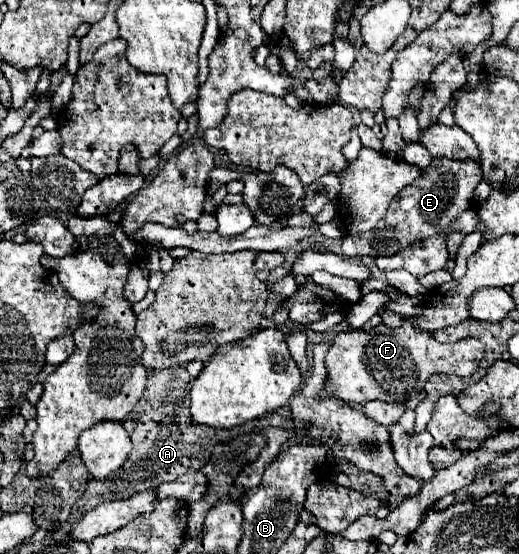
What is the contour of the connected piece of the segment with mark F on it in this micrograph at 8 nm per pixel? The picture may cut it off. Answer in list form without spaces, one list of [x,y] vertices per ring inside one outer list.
[[[404,320],[398,328],[378,324],[370,332],[340,332],[326,354],[328,384],[324,394],[334,394],[350,406],[362,406],[370,400],[400,402],[416,396],[432,374],[474,374],[482,358],[484,348],[480,340],[466,338],[456,344],[440,344],[428,332],[414,328],[410,320]]]

